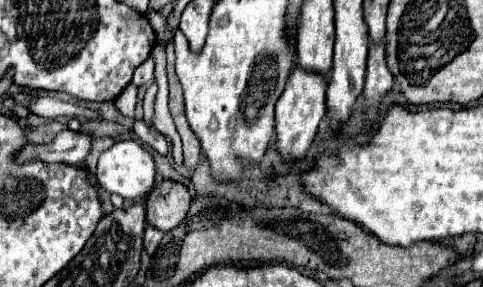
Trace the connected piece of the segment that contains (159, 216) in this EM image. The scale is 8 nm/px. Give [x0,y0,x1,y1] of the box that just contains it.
[147,179,191,231]

